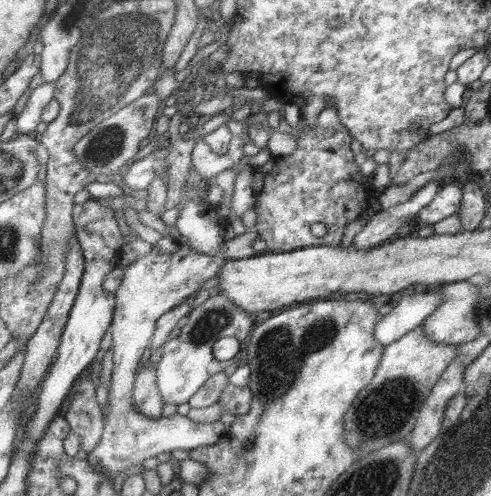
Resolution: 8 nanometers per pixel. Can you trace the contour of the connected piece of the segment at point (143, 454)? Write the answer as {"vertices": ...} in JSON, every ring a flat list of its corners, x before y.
{"vertices":[[179,246,176,253,163,253,153,250,139,256,124,268,121,284,114,293,114,309,111,324,113,354,110,384,107,390,107,404,103,410,103,429,99,440,87,453,87,463,101,467,111,480,123,470,131,472,133,466,141,464,145,458,159,452,171,450,191,450,199,446,215,444,225,433,220,421,212,424,196,424,186,416,174,413,170,416,149,418,133,408,131,387,139,358,149,346,155,323,159,316,175,308,183,301,192,298,206,280,218,277,225,259,221,256,207,256,195,252,189,246]]}

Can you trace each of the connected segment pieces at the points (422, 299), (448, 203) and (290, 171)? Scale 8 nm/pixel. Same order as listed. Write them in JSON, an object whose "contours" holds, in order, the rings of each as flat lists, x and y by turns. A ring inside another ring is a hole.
{"contours":[[[440,289,429,293,425,291,407,294,392,309,386,308,384,314,380,314,373,329,373,336,381,346,386,347,409,330,420,326,423,319,427,318,439,303,441,303]],[[445,182,439,186,435,196,418,214,417,218,429,225,443,220,459,211,461,201,461,189,452,183]],[[325,106,317,115,317,124,313,129,307,129,303,119,299,119,293,130,296,148,292,154,286,156,272,156,263,166,252,168,251,191,257,202,256,224,254,228,258,236,266,244,266,252,289,252,308,246,338,246,343,236,345,225,358,219,370,208,369,200,376,199,371,189,371,176,363,176,360,166,355,164,350,150,352,141,347,128,341,124,335,106],[313,223,322,223,327,231,321,237,311,234,309,227]]]}

